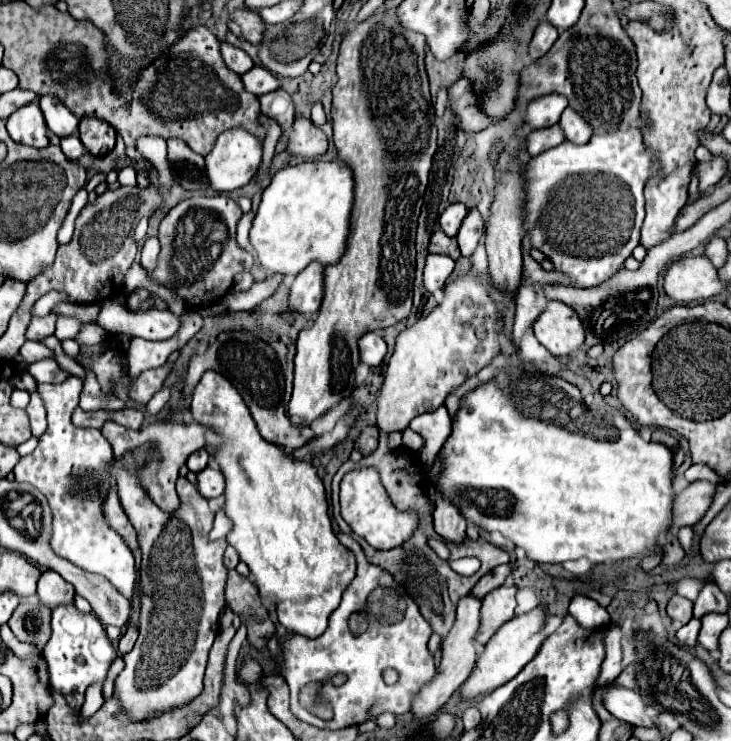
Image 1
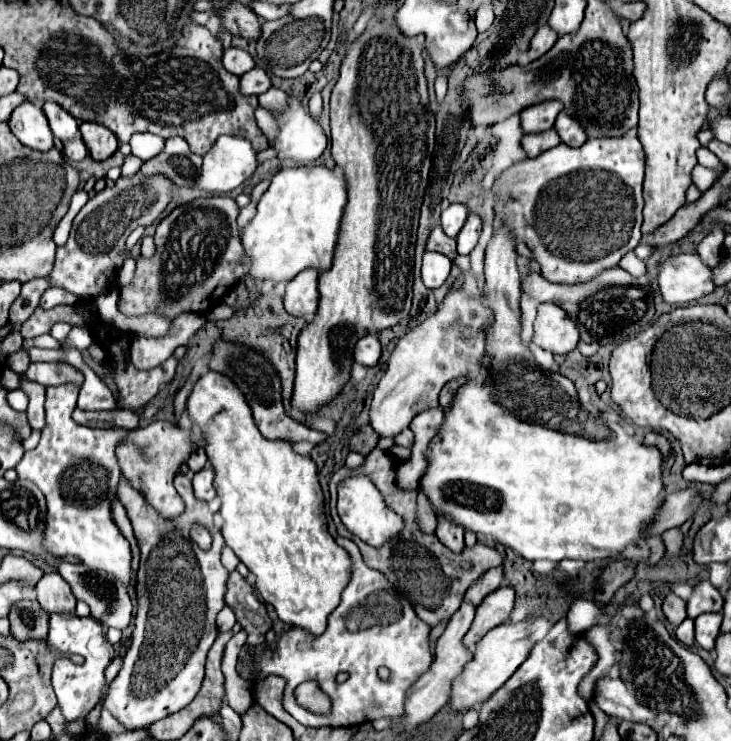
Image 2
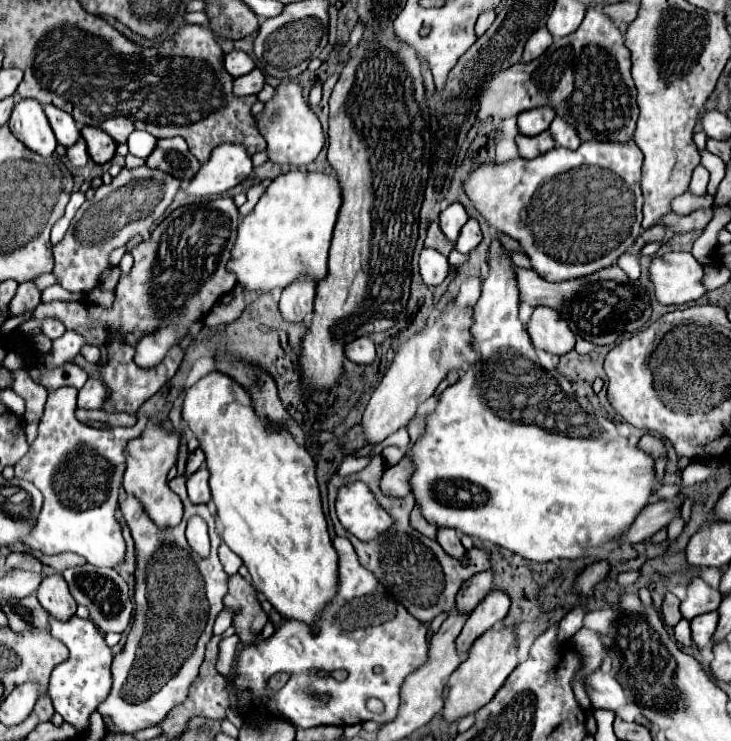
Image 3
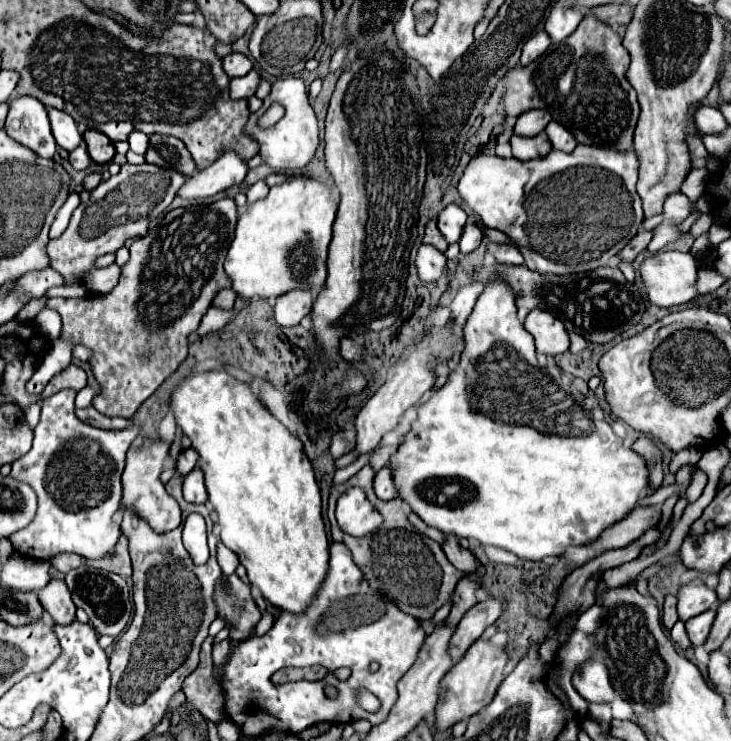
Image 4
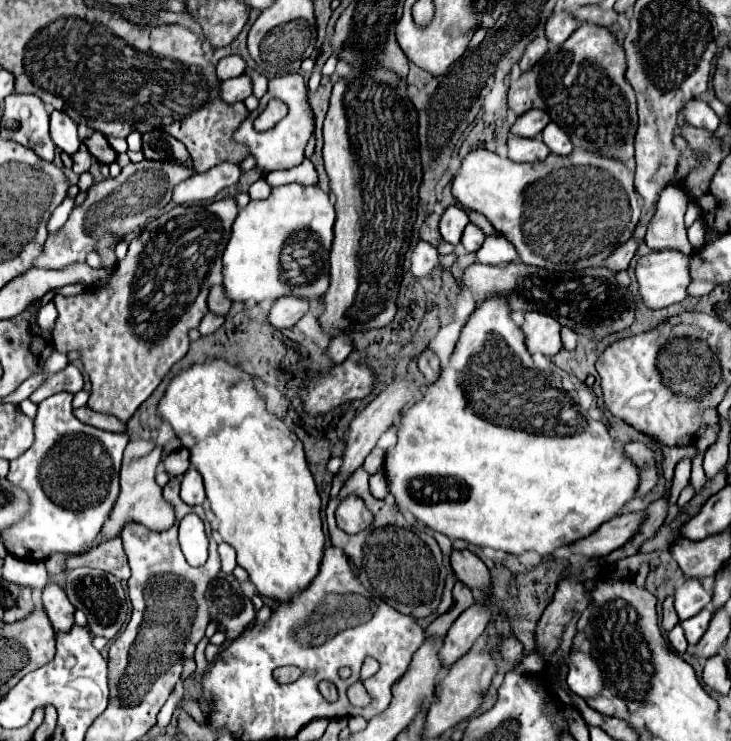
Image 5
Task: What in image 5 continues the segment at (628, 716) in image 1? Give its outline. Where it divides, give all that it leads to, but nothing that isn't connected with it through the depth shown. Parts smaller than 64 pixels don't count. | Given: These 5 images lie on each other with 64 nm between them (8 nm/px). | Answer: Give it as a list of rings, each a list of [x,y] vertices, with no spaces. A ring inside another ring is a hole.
[[[572,648],[572,652],[570,652],[566,684],[574,694],[578,694],[582,698],[598,696],[598,694],[602,694],[602,688],[604,688],[598,664],[578,648]]]

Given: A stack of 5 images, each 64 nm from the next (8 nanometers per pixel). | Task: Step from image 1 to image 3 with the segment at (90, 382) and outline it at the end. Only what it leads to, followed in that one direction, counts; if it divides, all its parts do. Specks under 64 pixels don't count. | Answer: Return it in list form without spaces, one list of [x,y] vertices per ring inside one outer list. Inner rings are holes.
[[[88,378],[86,386],[78,390],[78,408],[100,408],[102,402],[106,400],[108,390],[100,380]]]

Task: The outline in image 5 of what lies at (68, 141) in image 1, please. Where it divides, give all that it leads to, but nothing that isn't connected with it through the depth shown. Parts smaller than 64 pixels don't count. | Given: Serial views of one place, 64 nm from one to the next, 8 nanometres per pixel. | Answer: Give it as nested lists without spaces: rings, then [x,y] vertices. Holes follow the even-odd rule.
[[[82,146],[74,156],[72,156],[72,160],[74,160],[74,172],[76,174],[82,174],[82,172],[88,172],[90,170],[90,164],[92,164],[92,156],[90,156],[90,152],[86,150],[86,146]]]

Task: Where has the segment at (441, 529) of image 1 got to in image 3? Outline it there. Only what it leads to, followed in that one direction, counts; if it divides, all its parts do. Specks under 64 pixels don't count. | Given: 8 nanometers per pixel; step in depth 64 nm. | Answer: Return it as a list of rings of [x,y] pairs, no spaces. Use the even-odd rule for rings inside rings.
[[[446,528],[438,530],[438,544],[444,548],[444,552],[448,556],[456,558],[464,566],[464,562],[466,562],[466,550],[460,544],[460,538],[458,538],[458,534],[454,530],[450,530],[450,528],[448,530]]]

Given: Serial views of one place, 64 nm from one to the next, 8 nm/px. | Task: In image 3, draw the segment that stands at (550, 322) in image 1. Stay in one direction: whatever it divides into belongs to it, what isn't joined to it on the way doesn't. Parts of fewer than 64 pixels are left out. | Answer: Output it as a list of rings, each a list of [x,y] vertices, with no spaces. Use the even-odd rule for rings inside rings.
[[[538,306],[534,308],[530,322],[526,324],[526,330],[538,350],[562,356],[570,350],[574,350],[576,336],[570,332],[568,324],[560,318],[560,314],[552,308]]]

